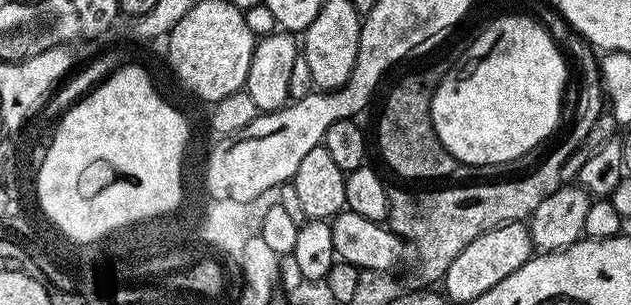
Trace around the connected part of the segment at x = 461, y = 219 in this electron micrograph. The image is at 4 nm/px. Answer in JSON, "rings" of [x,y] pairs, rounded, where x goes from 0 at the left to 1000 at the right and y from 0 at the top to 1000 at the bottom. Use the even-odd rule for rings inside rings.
{"rings":[[[903,108],[895,157],[911,161],[913,187],[922,233],[919,305],[913,338],[916,377],[910,413],[903,423],[897,462],[891,462],[865,515],[865,531],[848,567],[827,580],[823,593],[783,593],[778,607],[726,607],[721,620],[688,620],[683,633],[648,633],[643,620],[616,623],[618,708],[616,748],[626,774],[634,777],[662,826],[662,885],[659,905],[674,921],[699,925],[705,911],[710,875],[716,875],[716,849],[748,797],[764,764],[780,757],[786,744],[802,738],[808,725],[832,728],[894,600],[891,564],[900,554],[900,531],[910,498],[926,475],[938,413],[960,357],[959,292],[954,289],[952,216],[940,161],[927,125]]]}

